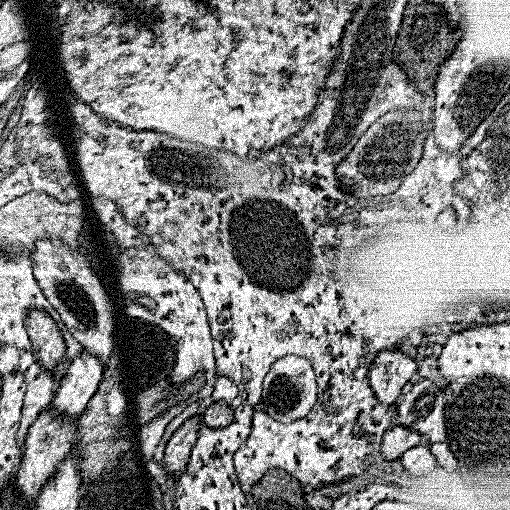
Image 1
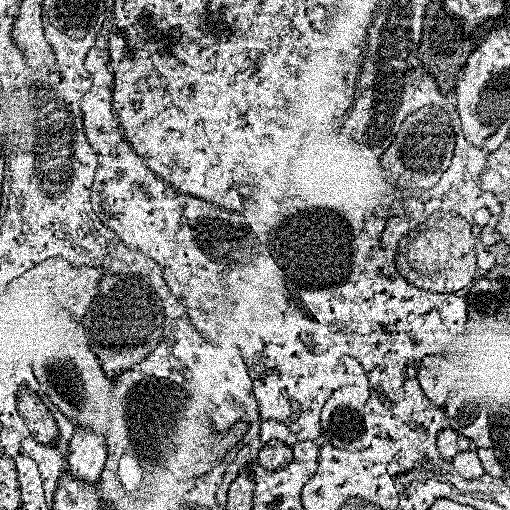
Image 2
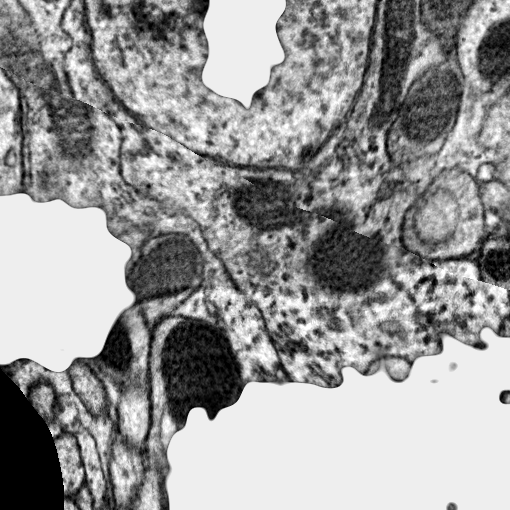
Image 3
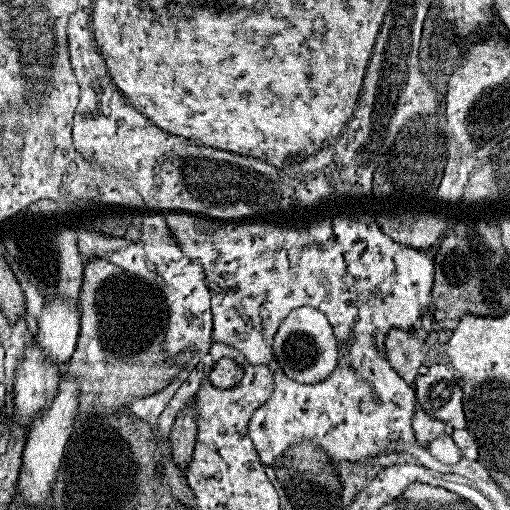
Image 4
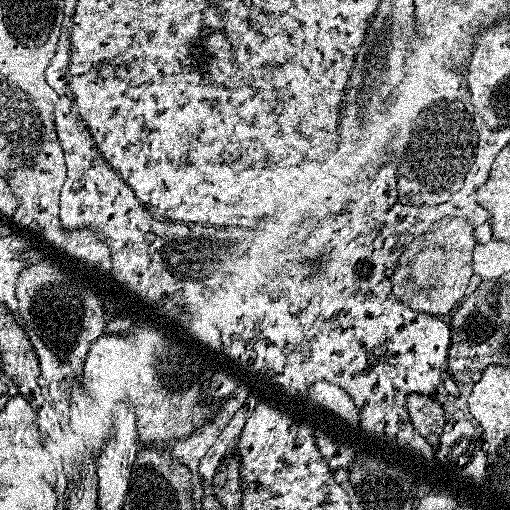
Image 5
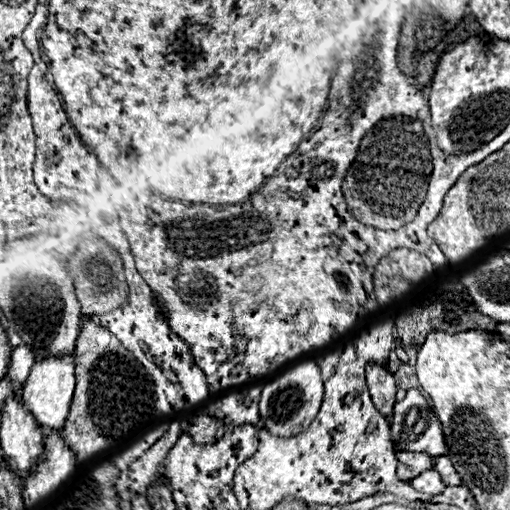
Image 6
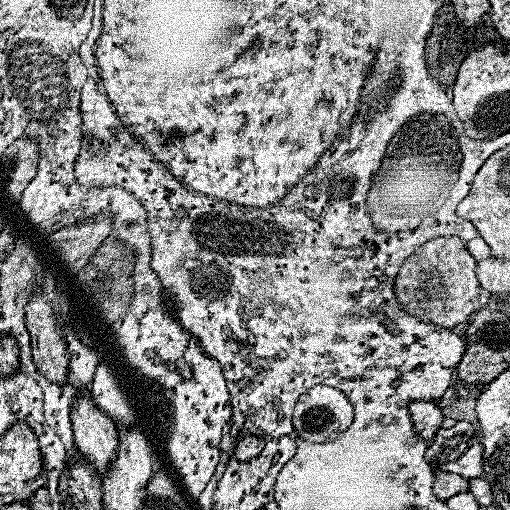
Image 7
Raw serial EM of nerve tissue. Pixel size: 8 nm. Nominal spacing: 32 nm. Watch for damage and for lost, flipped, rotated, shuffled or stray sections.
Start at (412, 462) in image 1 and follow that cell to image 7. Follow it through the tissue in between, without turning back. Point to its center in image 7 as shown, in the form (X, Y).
(464, 504)

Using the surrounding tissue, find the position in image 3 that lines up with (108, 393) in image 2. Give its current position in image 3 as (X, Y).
(150, 346)

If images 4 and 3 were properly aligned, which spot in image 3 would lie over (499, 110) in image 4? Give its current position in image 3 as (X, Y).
(509, 43)

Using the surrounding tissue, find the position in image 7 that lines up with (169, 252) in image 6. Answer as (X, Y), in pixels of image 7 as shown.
(192, 244)

